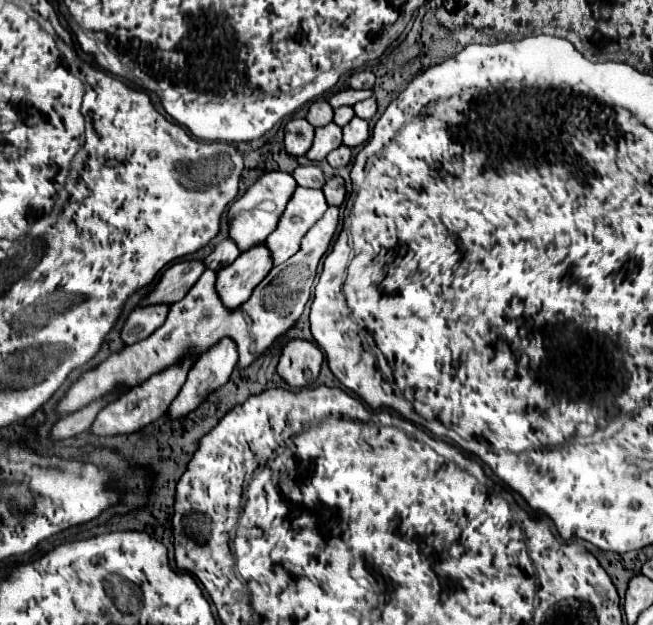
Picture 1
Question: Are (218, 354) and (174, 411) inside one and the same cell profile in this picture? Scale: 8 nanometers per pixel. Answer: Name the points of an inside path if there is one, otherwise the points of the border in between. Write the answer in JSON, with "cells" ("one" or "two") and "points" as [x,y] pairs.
{"cells":"one","points":[[190,388]]}

